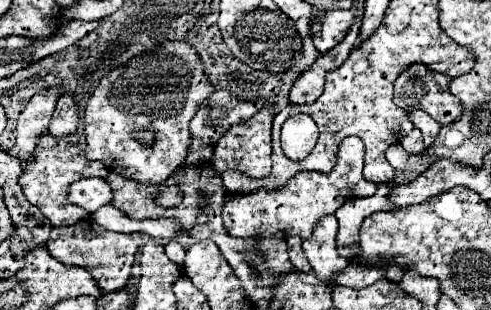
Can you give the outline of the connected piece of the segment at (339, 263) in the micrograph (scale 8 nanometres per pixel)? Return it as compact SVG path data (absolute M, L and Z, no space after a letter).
M334 215L322 217L322 221L318 221L318 229L314 229L312 237L308 237L302 243L302 249L312 265L314 275L328 287L334 285L332 277L342 273L350 265L350 259L340 257L336 251L336 231L338 231L336 217Z

